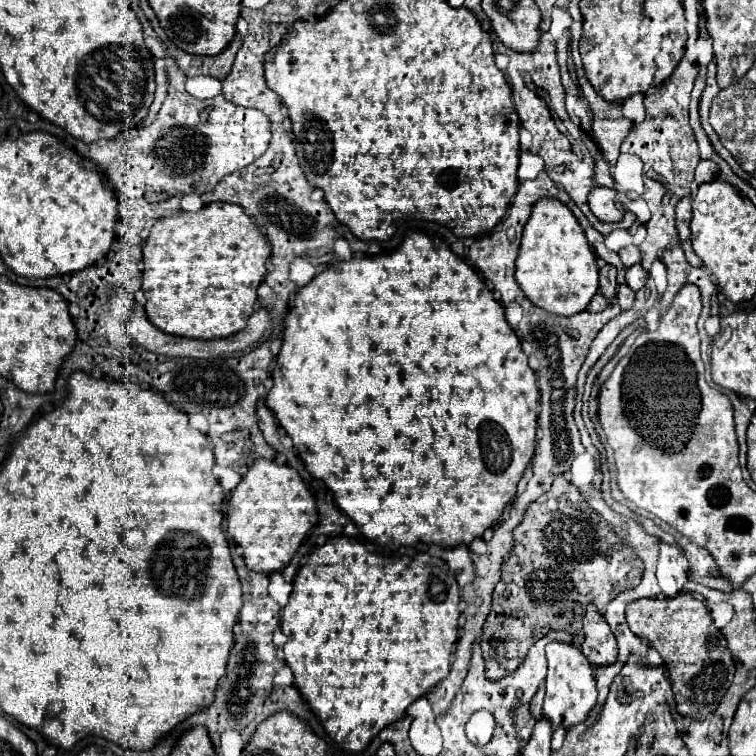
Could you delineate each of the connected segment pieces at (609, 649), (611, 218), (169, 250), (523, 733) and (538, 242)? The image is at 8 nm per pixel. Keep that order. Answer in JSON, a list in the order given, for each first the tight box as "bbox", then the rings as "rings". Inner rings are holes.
[{"bbox":[581,605,617,667],"rings":[[[595,605],[587,607],[583,619],[585,641],[581,645],[583,655],[593,667],[607,667],[617,661],[617,641],[611,633],[607,621],[597,613]]]},{"bbox":[589,187,625,223],"rings":[[[593,187],[591,189],[589,207],[591,207],[593,215],[597,215],[597,219],[601,219],[603,223],[621,221],[623,213],[625,213],[623,203],[619,201],[617,193],[607,187]]]},{"bbox":[143,203,271,339],"rings":[[[209,203],[205,205],[203,209],[199,209],[197,213],[187,213],[187,211],[179,211],[171,217],[163,217],[159,219],[153,227],[151,227],[151,233],[147,237],[147,241],[143,243],[143,263],[145,263],[145,269],[143,269],[143,291],[145,291],[145,297],[147,297],[147,305],[145,305],[145,313],[147,313],[147,319],[159,327],[161,331],[165,333],[171,333],[171,335],[179,335],[179,337],[191,337],[191,339],[223,339],[223,337],[229,337],[229,335],[235,335],[237,331],[245,329],[247,325],[247,319],[253,315],[253,311],[257,309],[257,289],[259,285],[263,283],[265,279],[265,265],[269,261],[269,255],[271,255],[271,247],[267,243],[267,239],[263,237],[261,229],[251,221],[251,217],[243,211],[243,207],[239,205],[227,205],[227,203]]]},{"bbox":[515,705,535,743],"rings":[[[529,705],[519,707],[519,711],[515,711],[515,729],[519,731],[519,737],[523,739],[523,743],[529,741],[533,727],[535,727],[535,717],[531,715]]]},{"bbox":[515,199,599,317],"rings":[[[541,199],[533,207],[531,219],[523,231],[515,277],[531,303],[553,315],[569,317],[587,309],[599,287],[599,267],[597,257],[569,207],[555,203],[555,199]]]}]

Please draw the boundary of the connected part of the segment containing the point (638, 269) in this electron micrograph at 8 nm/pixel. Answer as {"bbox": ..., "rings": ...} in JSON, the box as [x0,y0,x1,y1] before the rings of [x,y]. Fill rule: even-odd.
{"bbox":[625,265,647,291],"rings":[[[633,265],[633,267],[627,269],[625,279],[627,279],[627,285],[629,285],[633,291],[639,291],[639,289],[647,283],[647,271],[645,271],[641,265]]]}

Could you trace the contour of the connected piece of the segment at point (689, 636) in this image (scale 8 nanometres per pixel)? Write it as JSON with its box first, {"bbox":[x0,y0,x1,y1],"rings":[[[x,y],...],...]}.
{"bbox":[625,593,735,721],"rings":[[[691,593],[677,595],[675,599],[639,599],[627,605],[625,617],[629,629],[637,637],[647,639],[663,657],[675,693],[677,713],[695,721],[713,713],[733,681],[735,661],[727,649],[727,639],[713,625],[705,603]]]}

